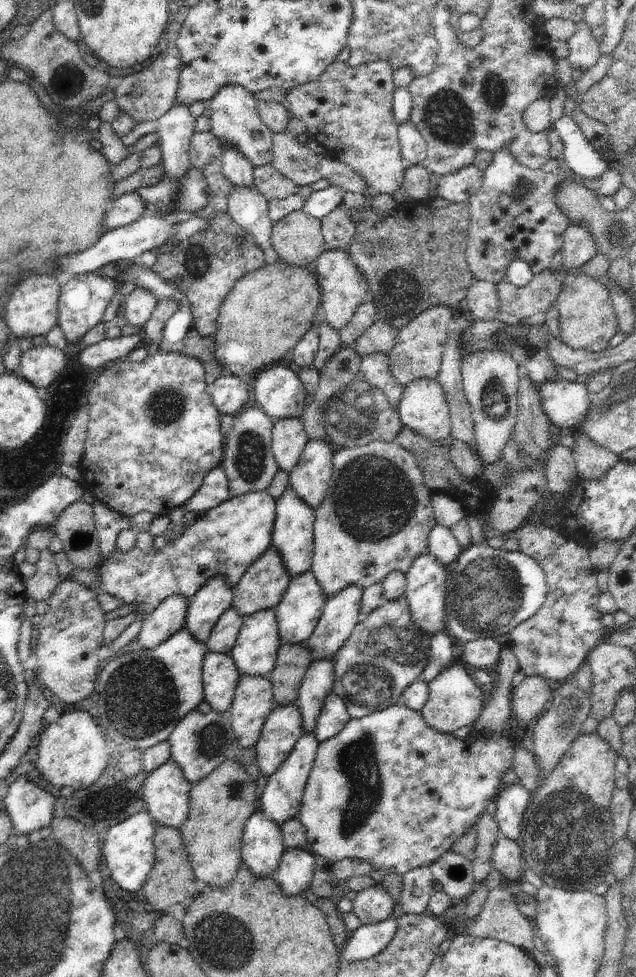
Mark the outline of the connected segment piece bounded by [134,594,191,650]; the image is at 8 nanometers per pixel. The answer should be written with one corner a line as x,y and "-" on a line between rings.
172,594
160,602
156,610
149,612
148,618
143,620
142,628
134,640
134,648
150,650
174,636
184,627
190,604
191,601
182,594

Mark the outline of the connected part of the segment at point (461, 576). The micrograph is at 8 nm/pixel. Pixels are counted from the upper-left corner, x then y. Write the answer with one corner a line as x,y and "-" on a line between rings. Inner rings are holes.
522,551
500,552
494,556
478,556
476,560
468,564
464,564
464,568
460,568
457,573
450,571
446,584
446,608
448,613
445,615
448,620
448,631
451,636
460,644
476,639
485,639
492,637
508,635
516,626
528,620
538,609
547,596
547,578
543,568
540,565
526,556

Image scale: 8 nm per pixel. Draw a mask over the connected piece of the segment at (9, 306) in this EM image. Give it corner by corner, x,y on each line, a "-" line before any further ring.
31,276
17,284
7,296
5,306
5,323
10,332
21,338
34,338
35,336
46,336
56,324
58,324
58,301
61,293
63,279
54,276

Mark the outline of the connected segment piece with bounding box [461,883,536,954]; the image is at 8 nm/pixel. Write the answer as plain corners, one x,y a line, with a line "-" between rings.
505,883
505,888
503,885
489,892
480,914
478,914
476,918
473,918
467,927
464,927
462,923
461,927
466,929
468,935
472,935
473,937
490,938
508,942
508,944
512,944
512,946
516,946
516,948
525,950
530,954
530,950
534,948
533,939
536,930
532,921
520,912
515,898
515,896
506,890

